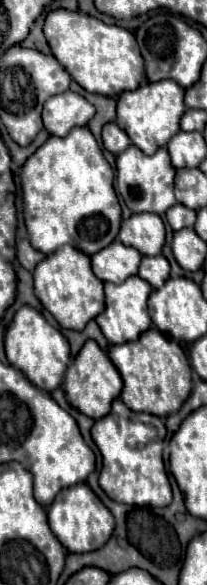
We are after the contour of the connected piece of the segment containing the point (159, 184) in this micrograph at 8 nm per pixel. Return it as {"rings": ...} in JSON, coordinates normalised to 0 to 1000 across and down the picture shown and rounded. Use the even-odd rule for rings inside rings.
{"rings":[[[633,248],[565,268],[565,330],[594,337],[614,354],[643,364],[768,364],[787,368],[826,350],[845,350],[836,333],[845,289],[826,282],[816,262],[797,251],[758,255],[749,265],[700,265],[681,255]]]}

